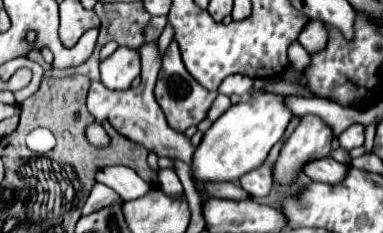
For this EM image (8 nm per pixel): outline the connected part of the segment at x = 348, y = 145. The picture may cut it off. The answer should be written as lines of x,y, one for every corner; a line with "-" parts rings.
353,123
349,129
345,129
339,135
339,143
343,149
353,149
353,147
361,147
365,141
365,127
361,123

